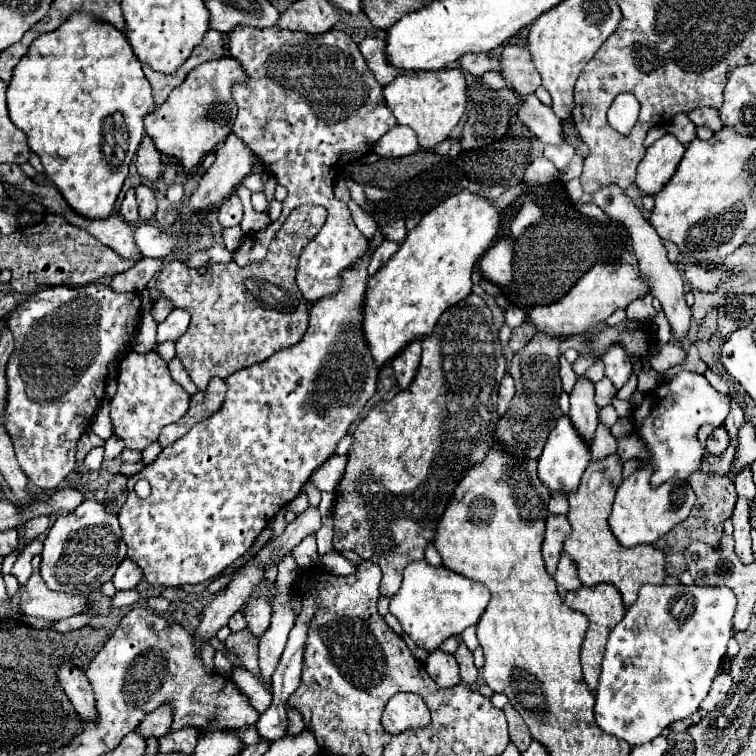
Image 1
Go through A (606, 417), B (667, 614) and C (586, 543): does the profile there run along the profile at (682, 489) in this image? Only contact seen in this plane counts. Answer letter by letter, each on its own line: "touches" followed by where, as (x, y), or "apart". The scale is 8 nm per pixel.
A: apart
B: apart
C: touches (610, 527)

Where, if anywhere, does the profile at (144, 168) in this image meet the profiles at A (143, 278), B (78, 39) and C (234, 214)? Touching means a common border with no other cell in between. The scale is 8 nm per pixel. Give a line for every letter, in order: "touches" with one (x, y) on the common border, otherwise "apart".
A: apart
B: touches (138, 145)
C: apart

